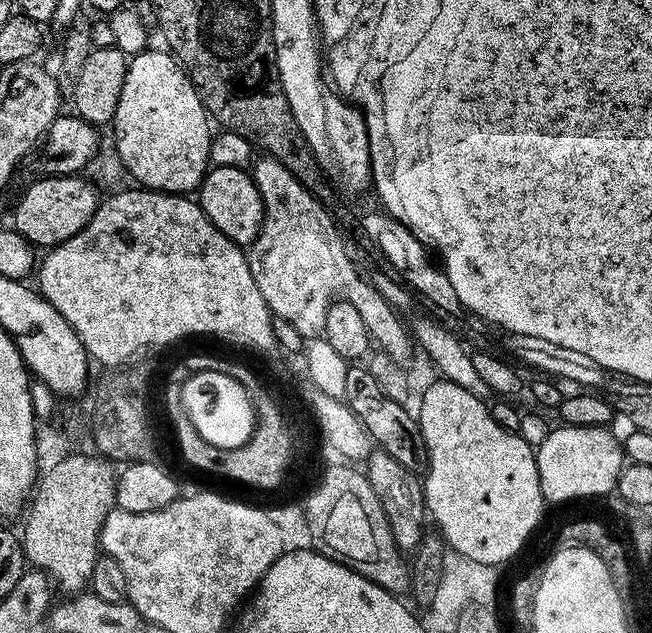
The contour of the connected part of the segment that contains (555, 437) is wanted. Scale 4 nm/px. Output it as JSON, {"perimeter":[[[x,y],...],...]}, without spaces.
{"perimeter":[[[553,427],[546,442],[535,449],[540,489],[545,501],[576,500],[579,496],[604,496],[611,493],[626,467],[621,441],[603,428]]]}

